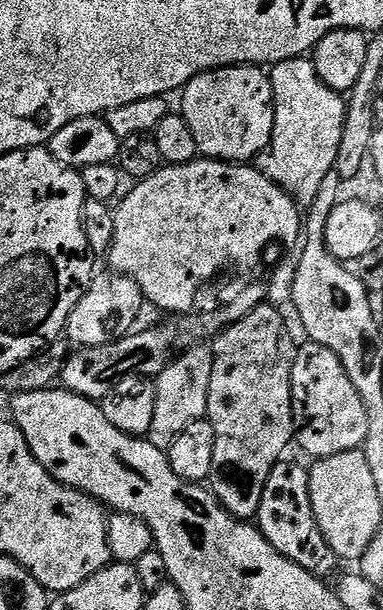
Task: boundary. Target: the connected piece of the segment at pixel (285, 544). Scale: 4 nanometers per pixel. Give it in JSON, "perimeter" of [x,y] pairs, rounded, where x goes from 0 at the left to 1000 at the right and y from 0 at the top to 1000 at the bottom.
{"perimeter":[[[752,752],[723,757],[723,764],[697,779],[697,798],[687,798],[687,818],[666,859],[681,875],[760,923],[791,930],[820,946],[859,949],[885,928],[875,903],[849,889],[822,838],[812,831],[812,798],[807,797],[807,769],[799,764],[762,762]]]}

